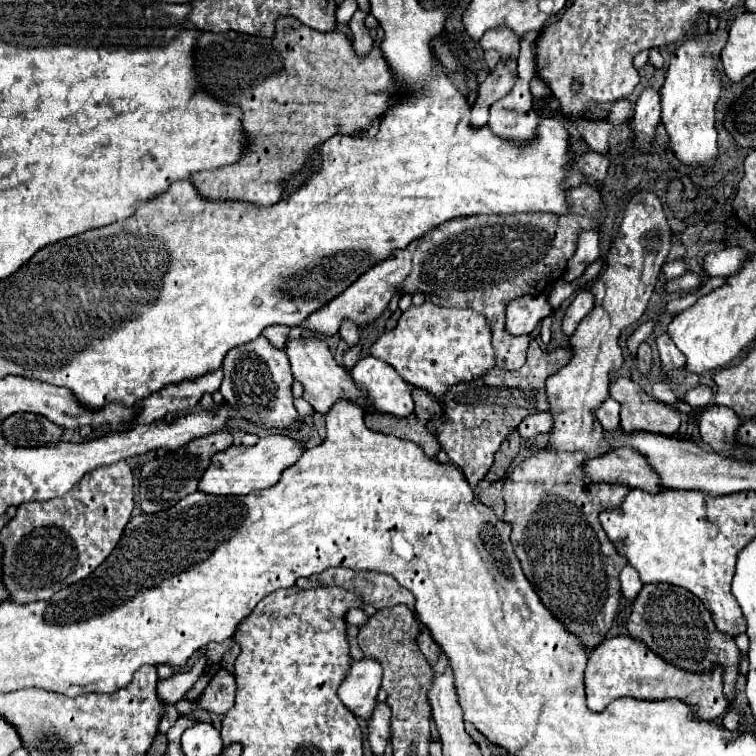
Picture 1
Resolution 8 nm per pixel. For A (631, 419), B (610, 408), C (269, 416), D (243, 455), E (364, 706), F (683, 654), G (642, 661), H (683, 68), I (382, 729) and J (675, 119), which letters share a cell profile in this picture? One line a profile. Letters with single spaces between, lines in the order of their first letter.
A
B
C
D
E
F
G
H J
I

